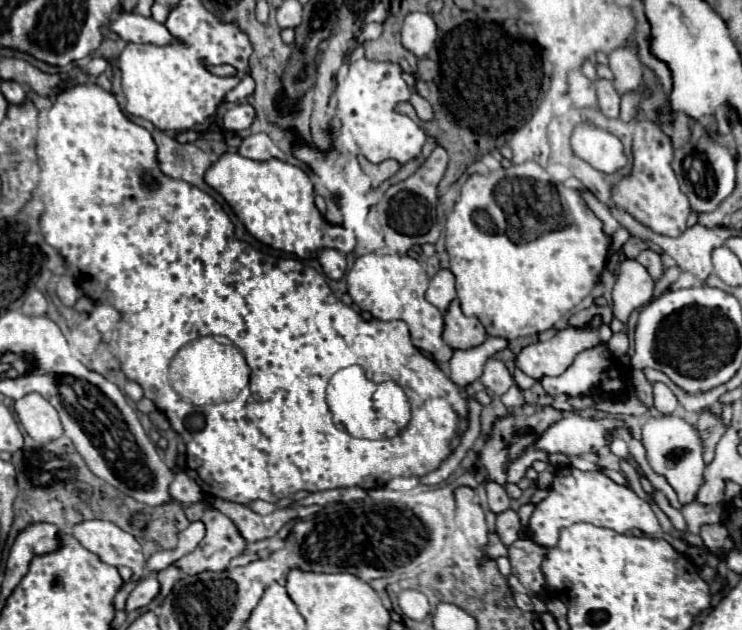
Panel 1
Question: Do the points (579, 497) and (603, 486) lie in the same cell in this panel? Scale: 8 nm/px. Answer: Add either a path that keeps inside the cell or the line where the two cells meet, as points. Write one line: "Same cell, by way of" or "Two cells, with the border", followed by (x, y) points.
Same cell, by way of (589, 484)

